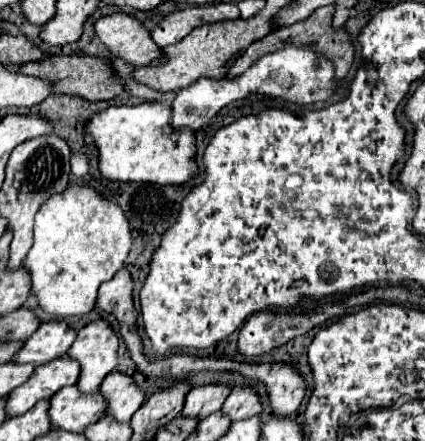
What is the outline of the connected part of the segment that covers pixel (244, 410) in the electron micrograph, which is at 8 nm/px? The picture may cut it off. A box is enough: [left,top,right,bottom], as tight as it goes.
[222,386,262,422]

